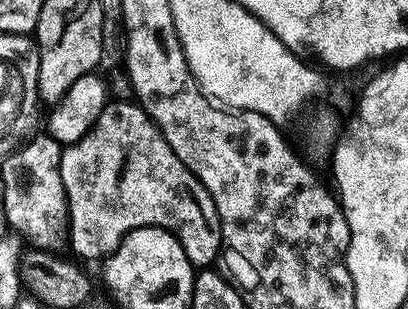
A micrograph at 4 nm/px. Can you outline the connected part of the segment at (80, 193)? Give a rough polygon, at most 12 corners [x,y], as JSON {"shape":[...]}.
{"shape":[[131,100],[62,149],[69,245],[164,228],[199,270],[223,235],[205,186]]}

